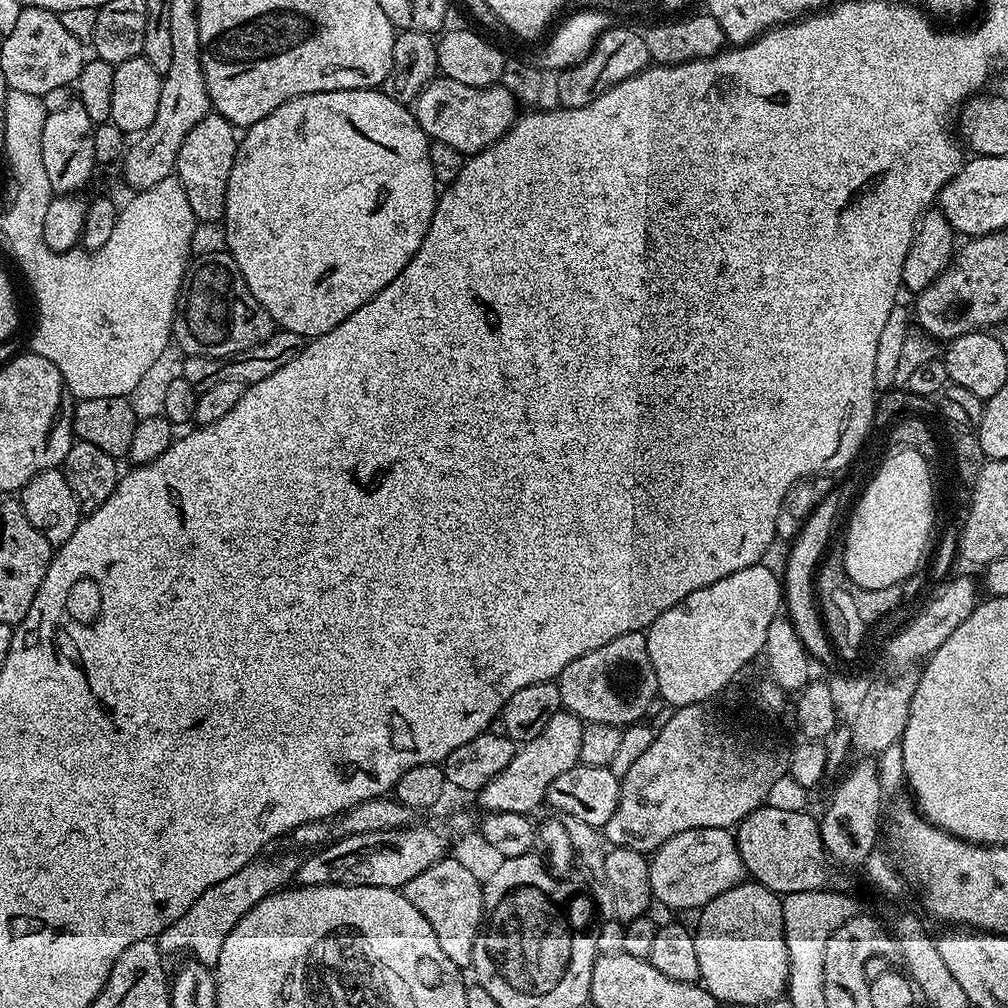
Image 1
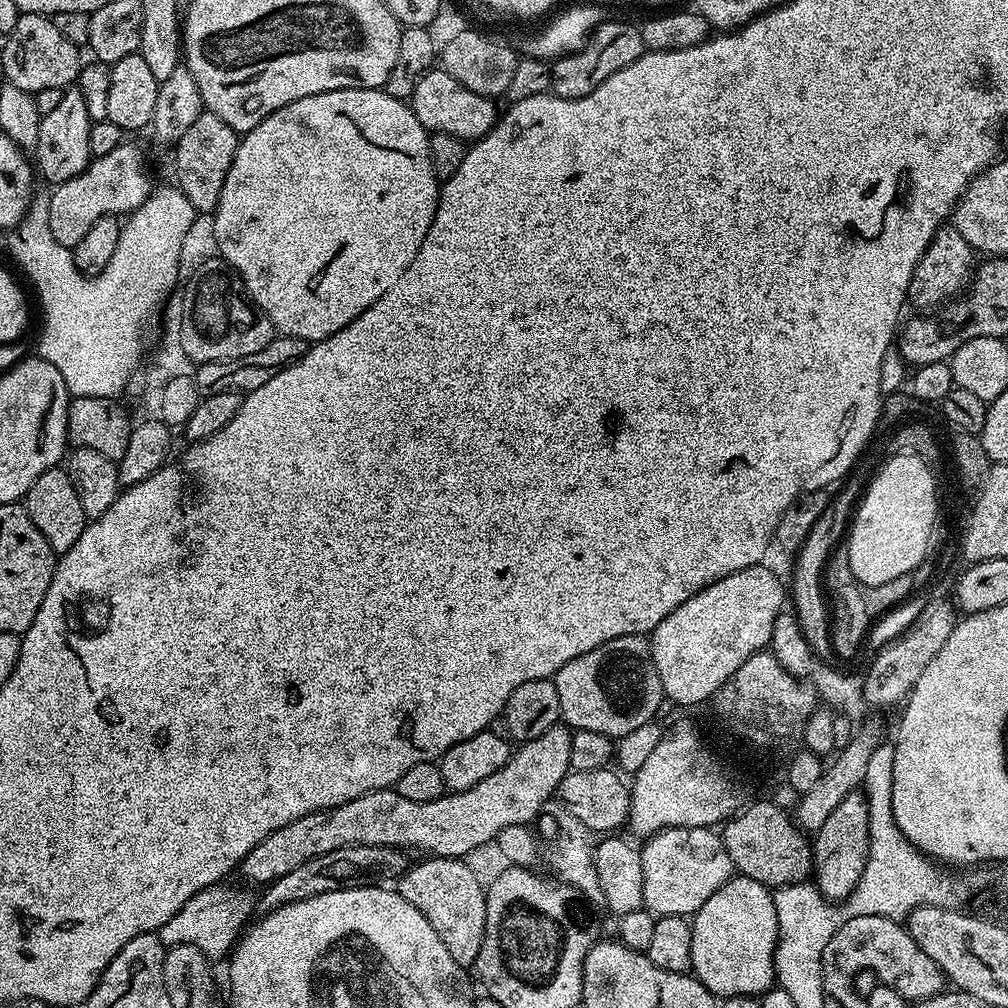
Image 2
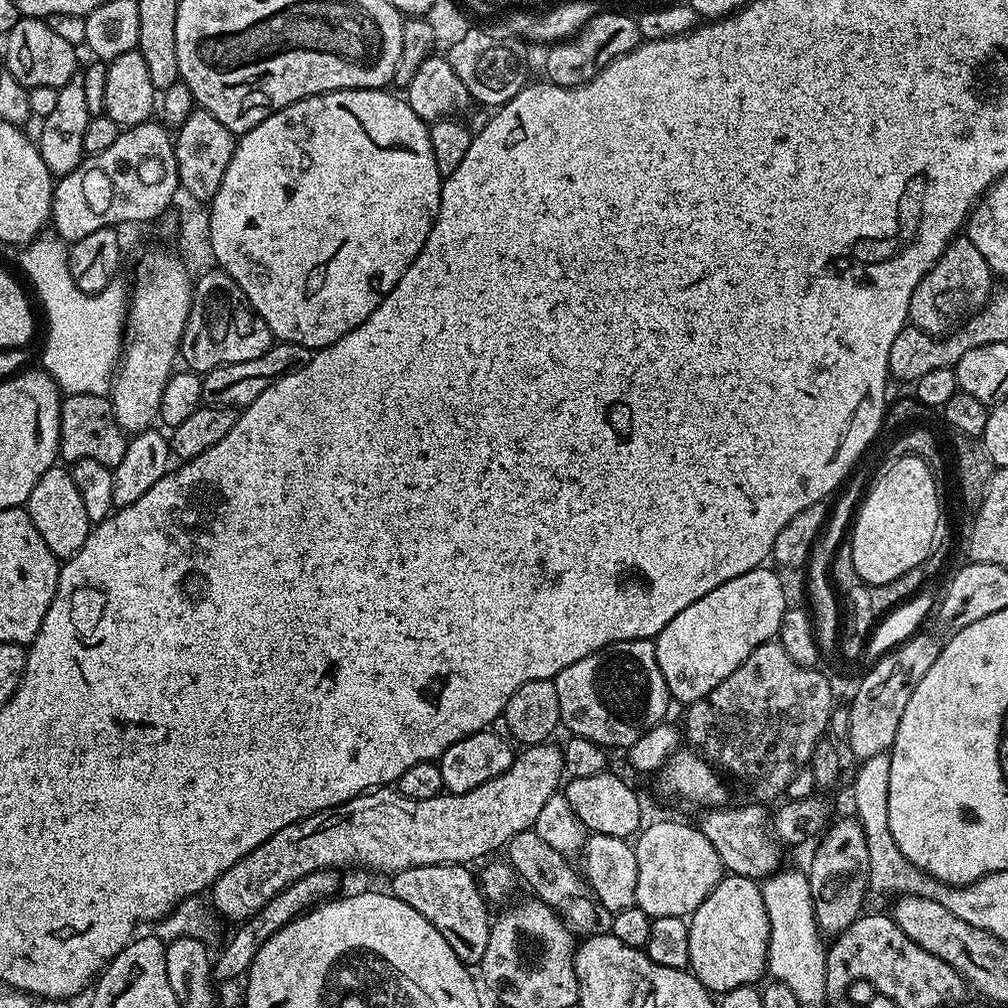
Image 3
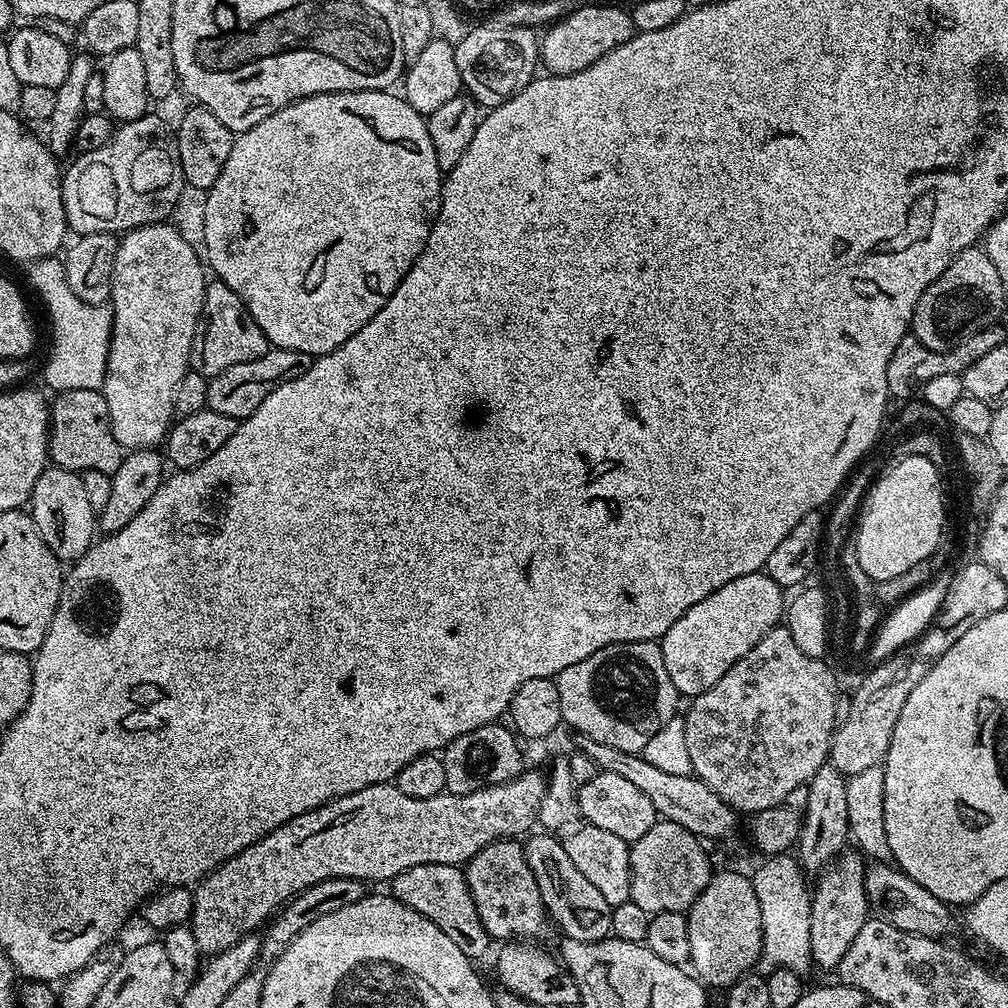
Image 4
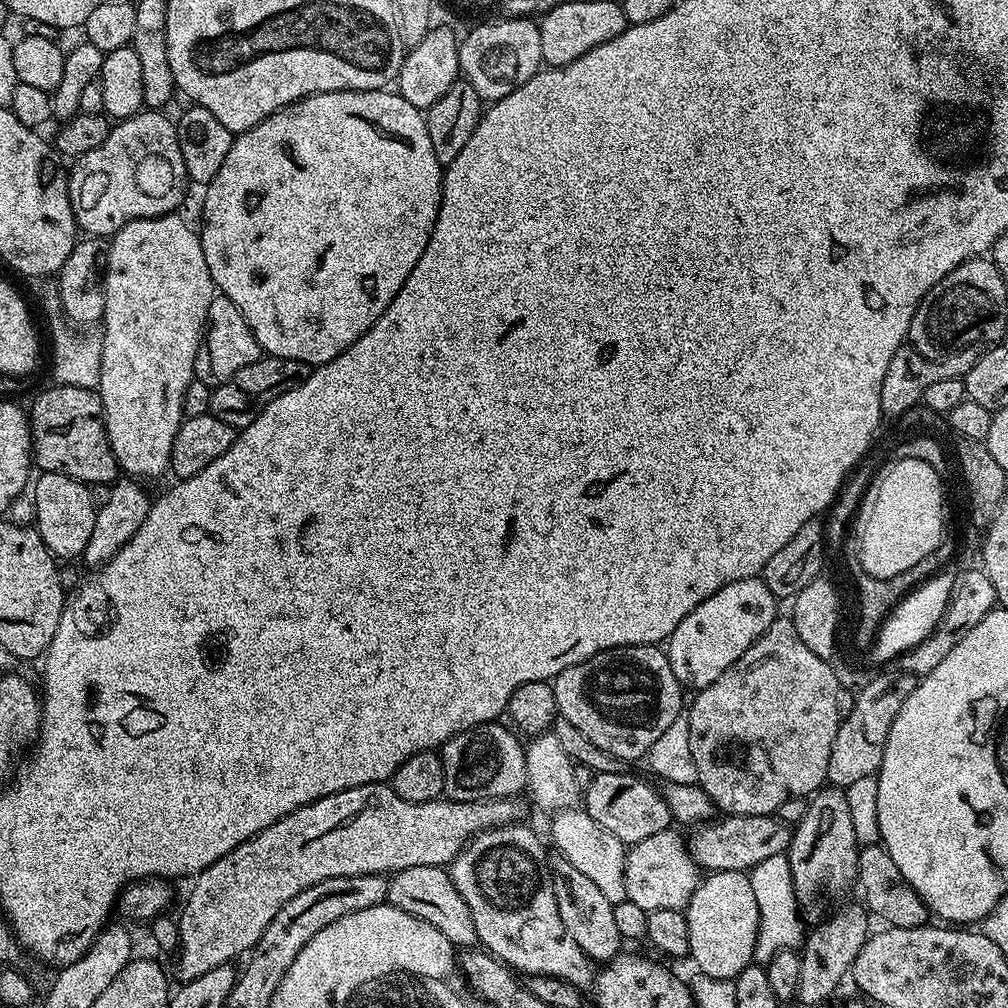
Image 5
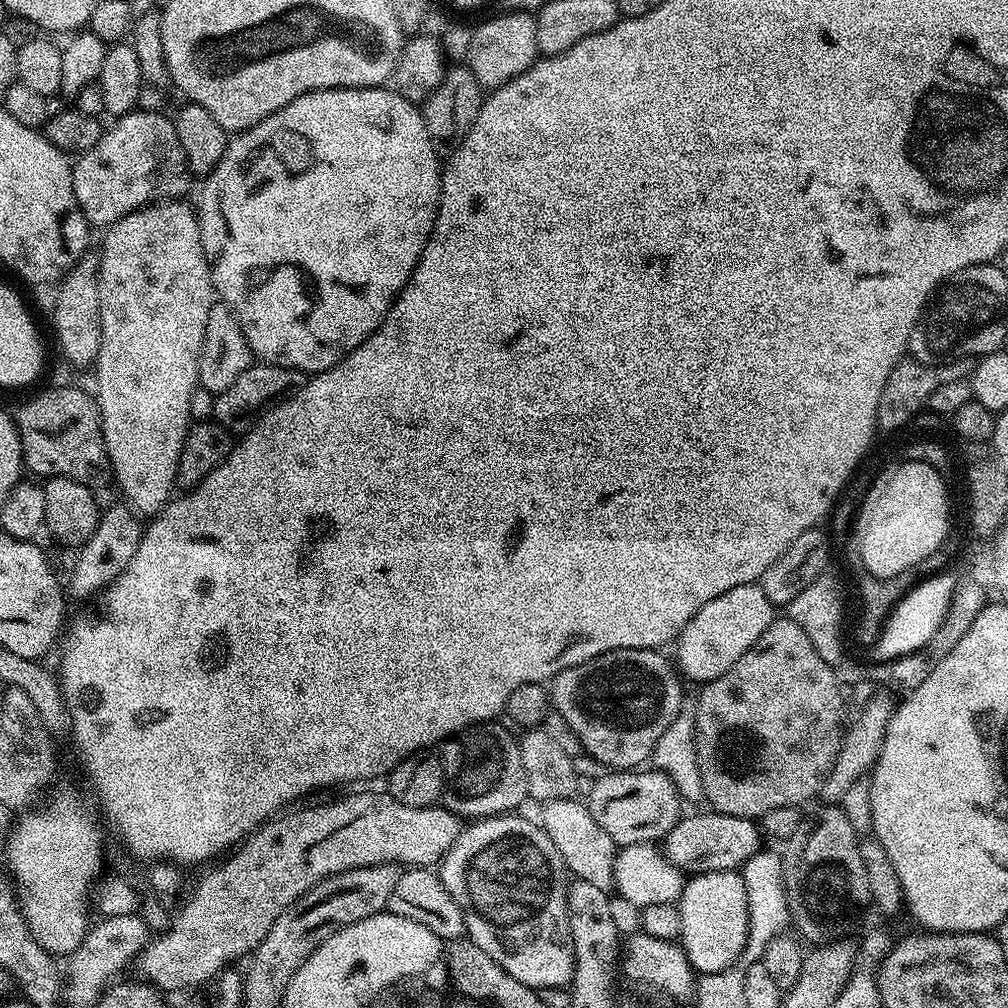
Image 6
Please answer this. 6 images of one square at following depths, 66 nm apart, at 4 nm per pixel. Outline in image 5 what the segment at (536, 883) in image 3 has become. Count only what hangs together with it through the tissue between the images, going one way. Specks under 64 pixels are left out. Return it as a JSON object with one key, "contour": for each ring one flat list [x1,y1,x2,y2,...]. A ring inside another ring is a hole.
{"contour":[[562,858,551,861,552,889,554,898,558,898,558,914,562,914,562,926,578,942,578,946,594,962,607,962,621,951,622,941,618,934,618,925,614,922,613,904,598,891,598,886,585,878,579,870,574,870,570,862]]}

